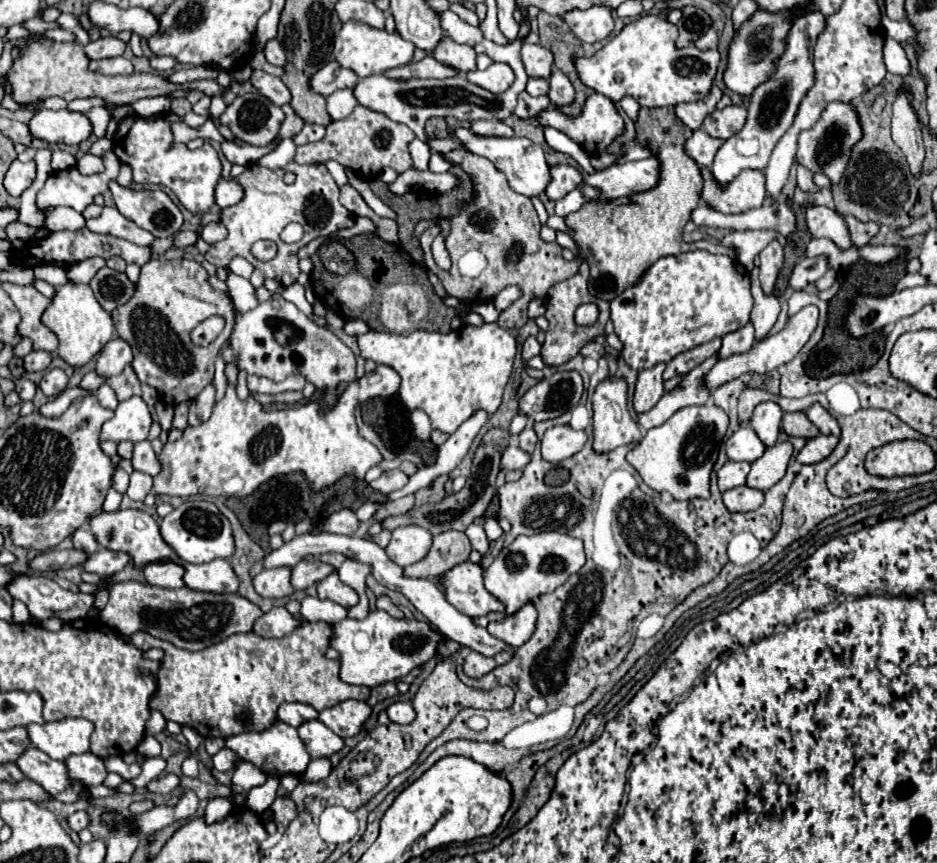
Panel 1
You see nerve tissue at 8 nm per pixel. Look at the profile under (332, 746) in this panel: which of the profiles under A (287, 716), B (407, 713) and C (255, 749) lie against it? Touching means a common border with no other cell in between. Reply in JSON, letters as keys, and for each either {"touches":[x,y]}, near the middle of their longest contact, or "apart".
{"A":{"touches":[305,722]},"B":"apart","C":{"touches":[303,743]}}

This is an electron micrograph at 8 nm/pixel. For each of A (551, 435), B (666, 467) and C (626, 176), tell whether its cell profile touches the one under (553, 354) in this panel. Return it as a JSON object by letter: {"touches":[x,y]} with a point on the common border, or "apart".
{"A":"apart","B":"apart","C":"apart"}

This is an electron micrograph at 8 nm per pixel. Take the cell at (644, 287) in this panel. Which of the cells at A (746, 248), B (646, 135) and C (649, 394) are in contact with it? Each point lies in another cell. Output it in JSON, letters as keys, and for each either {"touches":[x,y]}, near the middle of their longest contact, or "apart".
{"A":{"touches":[743,265]},"B":{"touches":[643,273]},"C":{"touches":[652,366]}}

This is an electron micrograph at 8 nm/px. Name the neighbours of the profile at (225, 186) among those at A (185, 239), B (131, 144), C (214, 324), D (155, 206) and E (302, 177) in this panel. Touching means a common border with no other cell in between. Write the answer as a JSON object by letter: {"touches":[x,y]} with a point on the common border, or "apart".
{"A":"apart","B":{"touches":[214,192]},"C":"apart","D":"apart","E":{"touches":[241,199]}}

